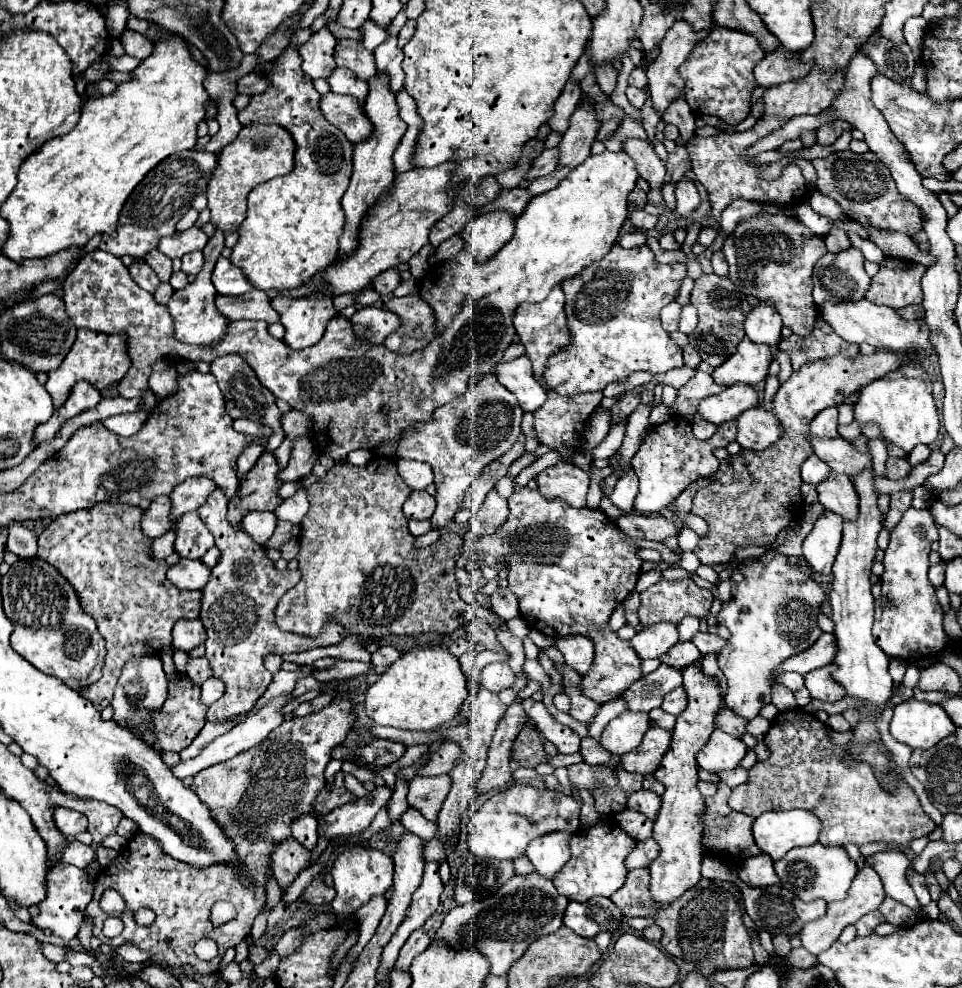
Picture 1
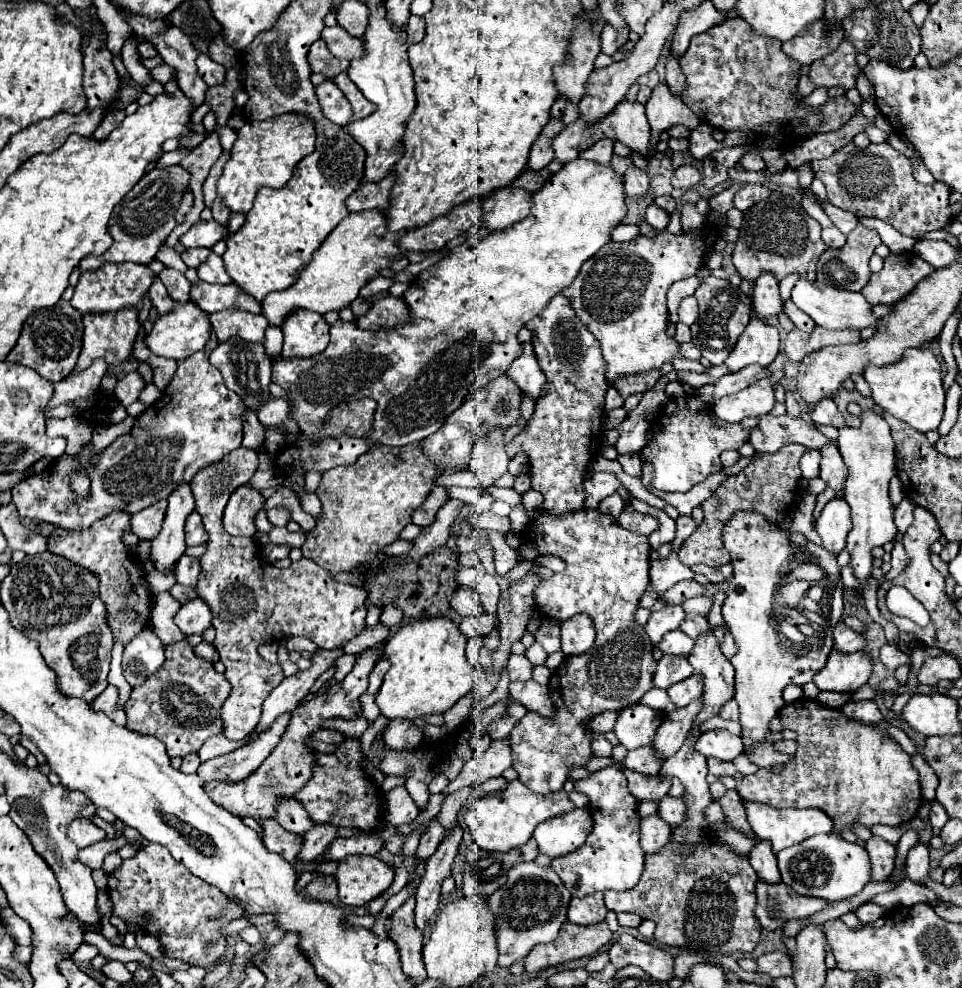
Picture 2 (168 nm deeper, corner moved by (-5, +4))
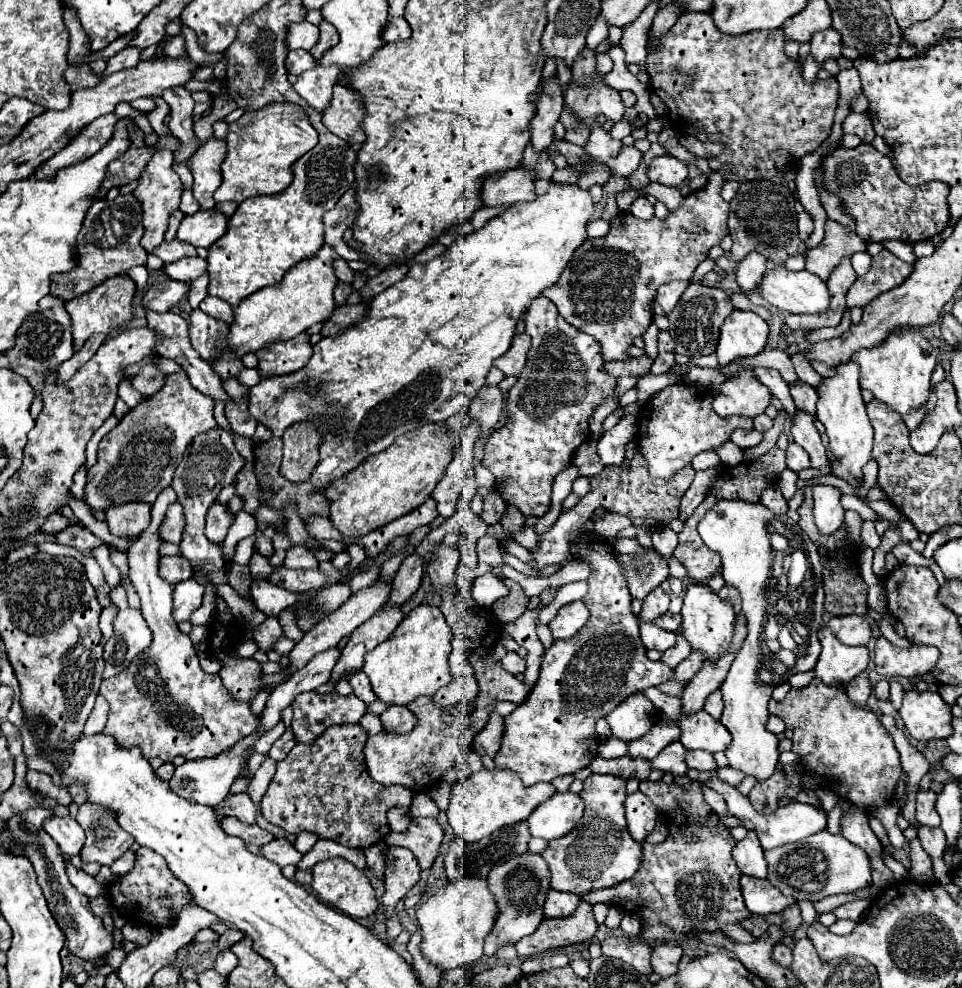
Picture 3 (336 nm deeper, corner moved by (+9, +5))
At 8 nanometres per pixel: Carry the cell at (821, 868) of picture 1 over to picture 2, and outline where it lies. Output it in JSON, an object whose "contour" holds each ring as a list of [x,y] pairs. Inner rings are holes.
{"contour":[[[821,834],[789,846],[777,854],[781,880],[797,894],[823,900],[845,900],[863,890],[869,882],[869,854],[863,846],[851,844],[837,834]]]}

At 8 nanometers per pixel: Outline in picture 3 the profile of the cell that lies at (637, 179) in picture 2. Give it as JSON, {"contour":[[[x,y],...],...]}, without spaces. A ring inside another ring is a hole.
{"contour":[[[593,125],[591,127],[591,137],[589,143],[585,147],[585,153],[593,159],[593,161],[609,161],[611,157],[617,157],[619,149],[623,147],[621,141],[613,139],[601,125]]]}

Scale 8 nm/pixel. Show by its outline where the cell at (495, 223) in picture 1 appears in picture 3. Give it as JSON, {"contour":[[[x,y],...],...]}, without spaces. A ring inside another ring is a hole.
{"contour":[[[515,167],[503,173],[489,175],[483,183],[483,203],[487,207],[533,201],[535,197],[535,175],[531,173],[531,169]]]}

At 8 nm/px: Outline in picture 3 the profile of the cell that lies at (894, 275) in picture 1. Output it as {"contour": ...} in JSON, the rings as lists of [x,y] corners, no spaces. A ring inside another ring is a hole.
{"contour":[[[883,249],[873,257],[873,265],[867,275],[857,277],[847,293],[847,307],[865,307],[869,301],[879,297],[885,291],[901,285],[913,271],[913,265],[901,261],[891,251]]]}

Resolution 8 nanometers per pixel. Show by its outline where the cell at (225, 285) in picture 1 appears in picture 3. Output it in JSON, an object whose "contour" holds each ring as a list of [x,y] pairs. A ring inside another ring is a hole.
{"contour":[[[185,257],[185,259],[179,259],[179,261],[163,265],[163,273],[169,279],[185,281],[185,283],[195,281],[205,271],[207,271],[207,261],[201,259],[201,257]]]}

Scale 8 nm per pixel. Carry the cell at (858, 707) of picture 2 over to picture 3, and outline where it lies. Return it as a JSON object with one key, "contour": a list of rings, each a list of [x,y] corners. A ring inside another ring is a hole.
{"contour":[[[867,671],[859,673],[857,679],[849,681],[849,685],[847,685],[847,695],[849,695],[849,699],[851,699],[853,703],[857,703],[857,705],[865,705],[865,703],[867,703],[869,695],[871,695],[871,683],[869,683]]]}

